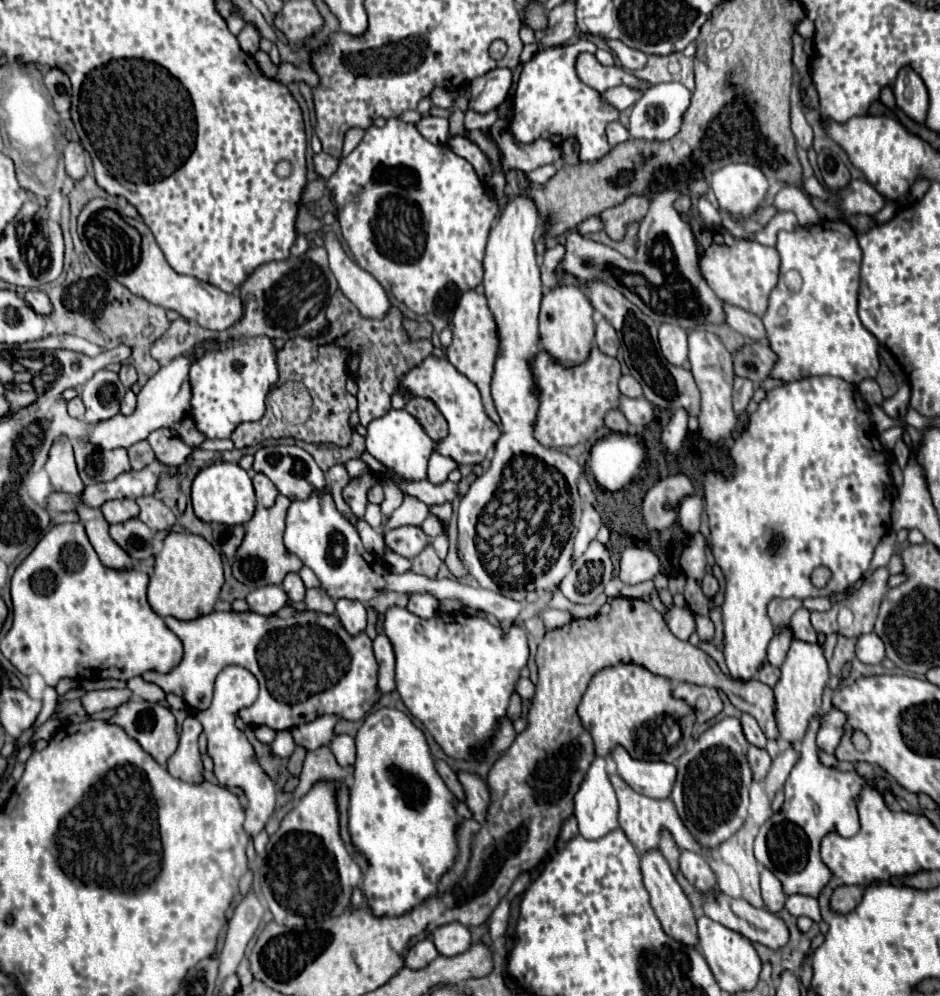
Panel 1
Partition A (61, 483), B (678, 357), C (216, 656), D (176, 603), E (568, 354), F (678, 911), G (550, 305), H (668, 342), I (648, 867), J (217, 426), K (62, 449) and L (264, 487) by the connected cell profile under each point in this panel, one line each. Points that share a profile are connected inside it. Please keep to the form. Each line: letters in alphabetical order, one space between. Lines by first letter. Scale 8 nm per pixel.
A K
B H
C
D
E G
F I
J
L

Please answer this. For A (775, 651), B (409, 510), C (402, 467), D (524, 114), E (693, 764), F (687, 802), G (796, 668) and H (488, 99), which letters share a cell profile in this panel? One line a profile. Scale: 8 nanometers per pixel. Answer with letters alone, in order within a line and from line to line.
A
B
C
D
E F
G
H

